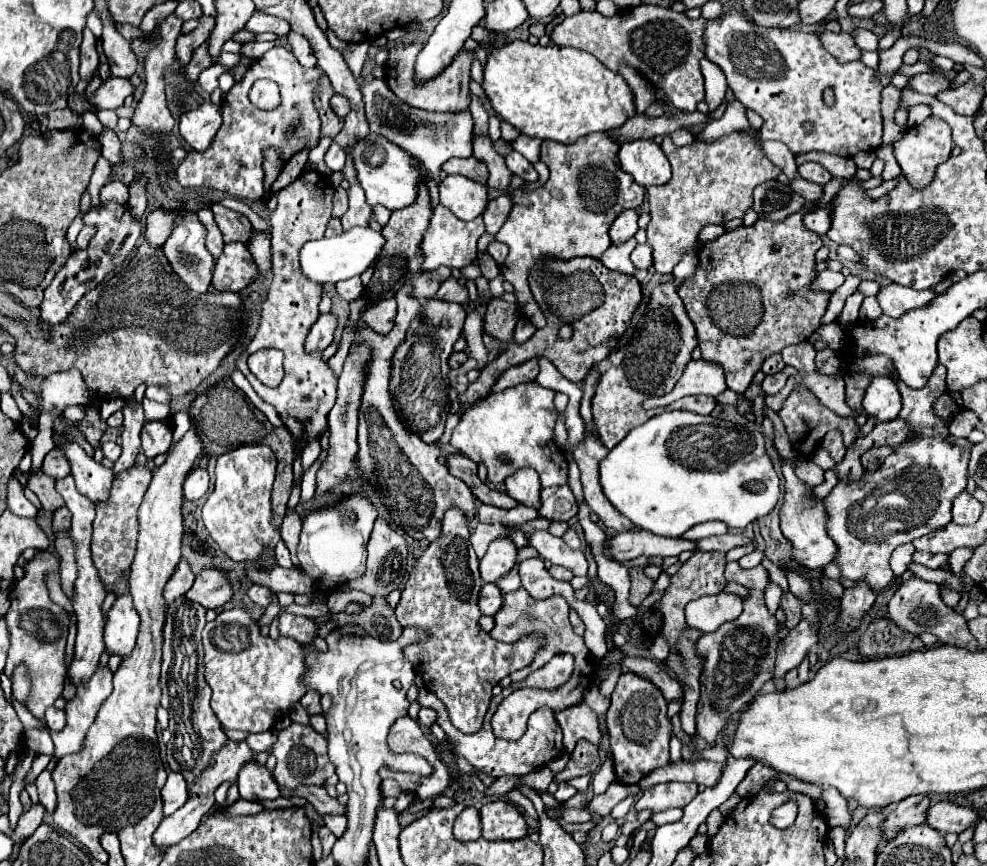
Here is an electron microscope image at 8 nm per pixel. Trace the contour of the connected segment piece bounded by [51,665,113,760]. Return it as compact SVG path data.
M99 665L89 682L77 688L76 695L65 706L66 725L63 730L53 732L55 742L53 756L59 760L75 750L83 748L87 730L95 722L104 700L111 694L113 673Z

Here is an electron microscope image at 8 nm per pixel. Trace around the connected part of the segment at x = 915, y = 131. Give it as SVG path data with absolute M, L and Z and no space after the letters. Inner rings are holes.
M929 116L923 124L909 128L905 132L905 136L893 144L893 152L895 152L895 158L901 166L901 170L903 170L903 176L909 180L909 184L913 188L927 186L933 180L935 166L945 162L951 156L951 150L953 150L951 128L937 116Z

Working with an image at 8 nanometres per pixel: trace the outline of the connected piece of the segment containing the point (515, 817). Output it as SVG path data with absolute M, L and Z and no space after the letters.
M489 802L481 808L483 838L487 840L517 840L527 836L525 816L511 802Z

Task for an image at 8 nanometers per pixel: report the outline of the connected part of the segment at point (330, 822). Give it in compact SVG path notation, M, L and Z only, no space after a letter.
M325 814L323 816L325 820L325 826L335 834L335 836L341 836L345 826L347 826L347 818L345 816L335 816L335 814Z

